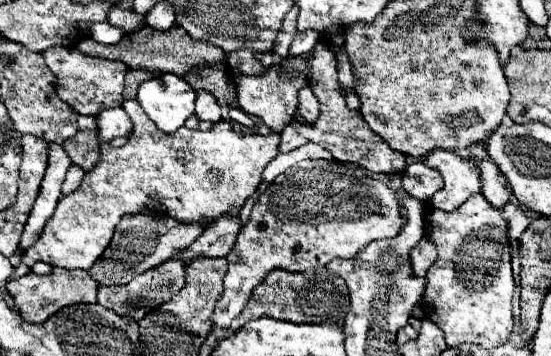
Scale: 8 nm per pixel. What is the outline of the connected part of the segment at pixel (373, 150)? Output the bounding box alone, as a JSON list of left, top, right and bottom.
[279,40,407,174]

